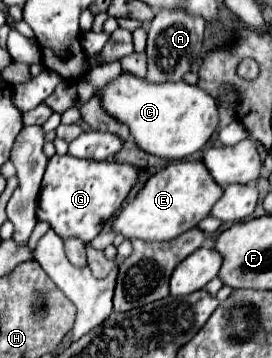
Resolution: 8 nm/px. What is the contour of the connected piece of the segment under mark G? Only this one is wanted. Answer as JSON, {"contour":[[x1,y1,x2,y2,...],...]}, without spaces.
{"contour":[[53,155,47,163,45,169,45,177,43,177,43,185,39,191,39,203,37,203,37,221,45,221,51,225,51,229,61,237,61,239,69,239,69,237,77,237,83,243,89,243,105,225,105,221,109,221,115,211,121,207,121,203,125,201,125,197,129,195,131,187,137,181,137,169,117,163,117,161,87,161,87,159,77,159,73,155]]}

